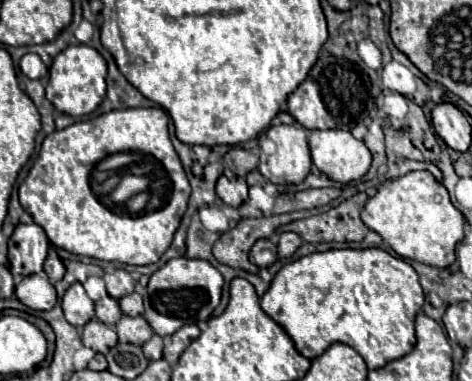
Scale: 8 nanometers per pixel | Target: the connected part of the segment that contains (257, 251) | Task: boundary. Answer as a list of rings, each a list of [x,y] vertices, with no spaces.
[[[260,239],[250,251],[250,261],[258,267],[268,267],[276,261],[276,243],[272,239]]]

